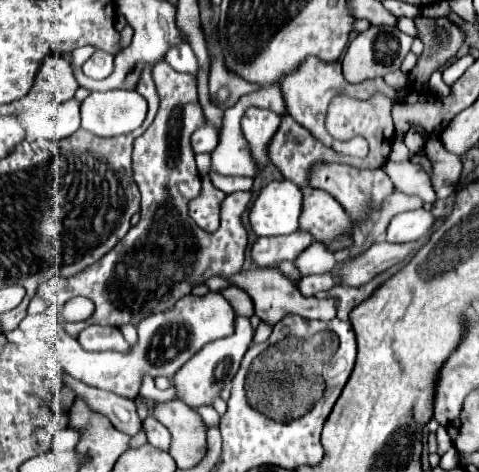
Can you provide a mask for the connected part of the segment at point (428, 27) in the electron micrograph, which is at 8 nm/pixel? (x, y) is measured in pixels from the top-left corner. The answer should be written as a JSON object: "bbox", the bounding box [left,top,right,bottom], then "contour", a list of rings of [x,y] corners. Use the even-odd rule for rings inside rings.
{"bbox":[409,16,463,94],"contour":[[[417,16],[415,24],[419,30],[419,38],[425,44],[425,50],[415,70],[409,74],[409,82],[427,94],[431,74],[443,68],[457,54],[463,44],[463,32],[447,18]]]}

